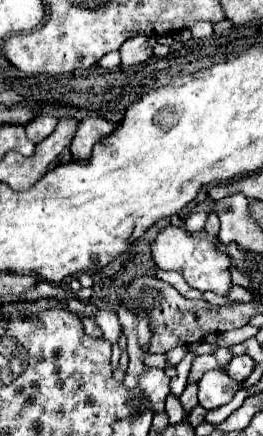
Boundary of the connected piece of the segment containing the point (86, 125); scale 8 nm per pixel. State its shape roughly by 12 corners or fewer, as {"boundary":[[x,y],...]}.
{"boundary":[[105,118],[81,120],[71,154],[87,162],[91,150],[113,124]]}

